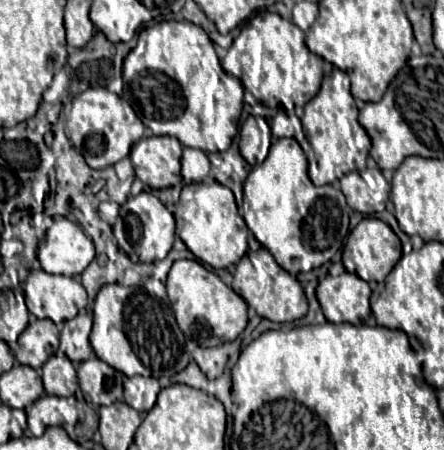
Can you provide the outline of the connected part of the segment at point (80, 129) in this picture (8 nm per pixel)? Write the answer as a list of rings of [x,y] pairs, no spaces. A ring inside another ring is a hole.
[[[91,87],[89,91],[77,95],[73,99],[73,107],[67,115],[65,125],[69,139],[73,141],[75,149],[85,157],[91,169],[103,169],[125,159],[131,151],[131,145],[143,137],[145,129],[131,105],[105,87]]]

